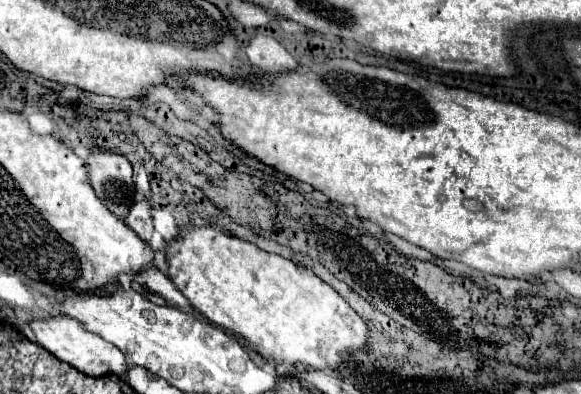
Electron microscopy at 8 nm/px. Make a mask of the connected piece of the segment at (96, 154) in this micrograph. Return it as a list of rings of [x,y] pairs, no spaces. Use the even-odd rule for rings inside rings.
[[[93,149],[89,157],[89,179],[111,213],[125,219],[129,207],[133,207],[133,169],[131,163],[101,149]]]

